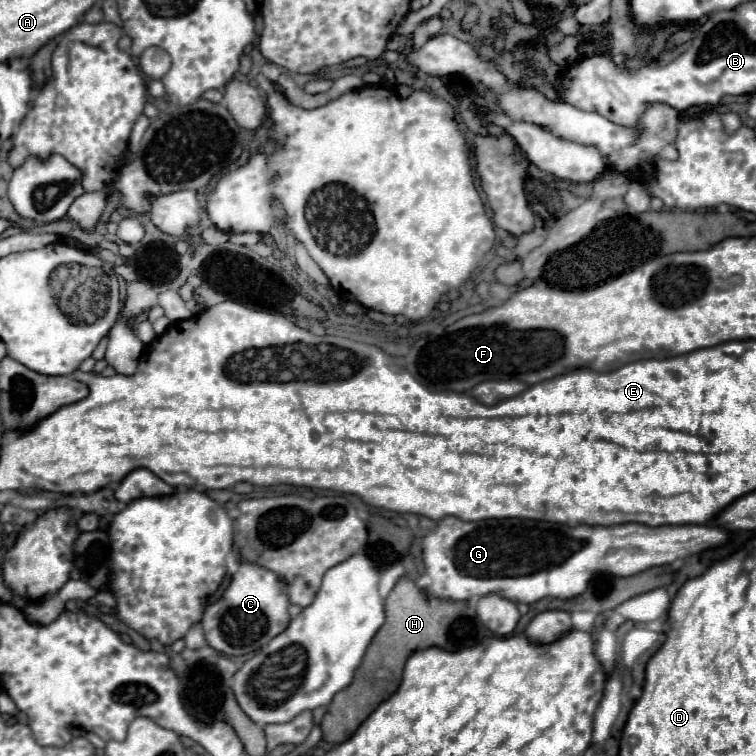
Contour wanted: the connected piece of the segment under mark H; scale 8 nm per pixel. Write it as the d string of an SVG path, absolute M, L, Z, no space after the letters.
M409 577L399 579L385 601L385 623L373 637L357 673L349 687L339 691L331 705L327 707L327 715L321 721L323 741L327 743L343 743L347 741L355 729L377 709L379 703L395 693L401 683L401 673L409 655L417 649L439 647L445 651L459 651L463 647L473 647L479 639L487 637L487 629L479 623L475 611L465 601L443 601L433 599L425 591L417 589Z

